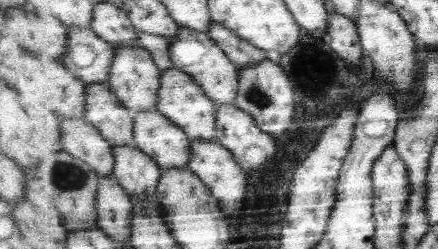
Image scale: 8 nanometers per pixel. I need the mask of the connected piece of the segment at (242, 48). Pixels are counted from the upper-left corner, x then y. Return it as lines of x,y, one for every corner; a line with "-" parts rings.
213,20
211,37
228,53
239,68
248,68
270,58
268,51
258,48
249,40
242,38
235,30

